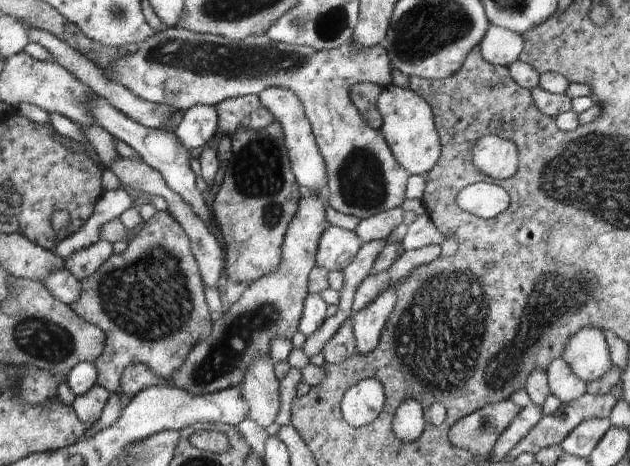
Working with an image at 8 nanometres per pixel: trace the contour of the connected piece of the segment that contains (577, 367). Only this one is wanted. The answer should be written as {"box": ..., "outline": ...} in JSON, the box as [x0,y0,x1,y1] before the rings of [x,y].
{"box":[561,325,614,383],"outline":[[[591,325],[569,337],[561,359],[585,383],[601,379],[614,365],[603,330]]]}

